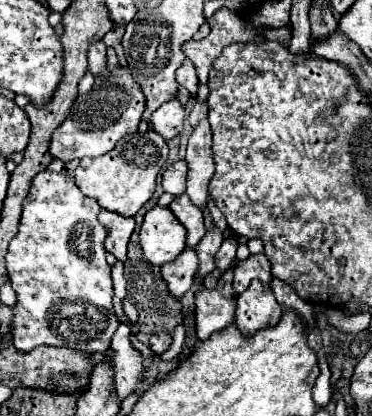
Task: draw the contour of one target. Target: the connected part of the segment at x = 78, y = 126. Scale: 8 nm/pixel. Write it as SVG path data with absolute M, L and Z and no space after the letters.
M108 49L108 63L112 75L96 79L92 91L74 101L70 115L52 135L50 153L64 163L82 157L102 157L106 151L112 151L122 137L132 135L138 129L144 111L144 95L130 71L118 65L114 49Z

